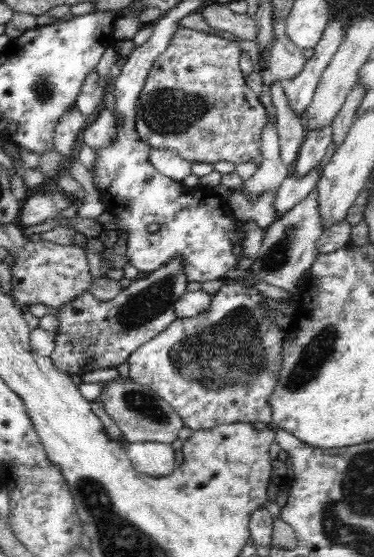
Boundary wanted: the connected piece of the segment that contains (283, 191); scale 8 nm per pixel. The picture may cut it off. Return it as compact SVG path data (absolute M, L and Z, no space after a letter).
M312 169L302 178L293 178L291 175L283 178L281 185L275 190L275 197L273 197L275 217L278 219L290 212L295 205L310 194L312 189L316 188L318 181L317 169Z

